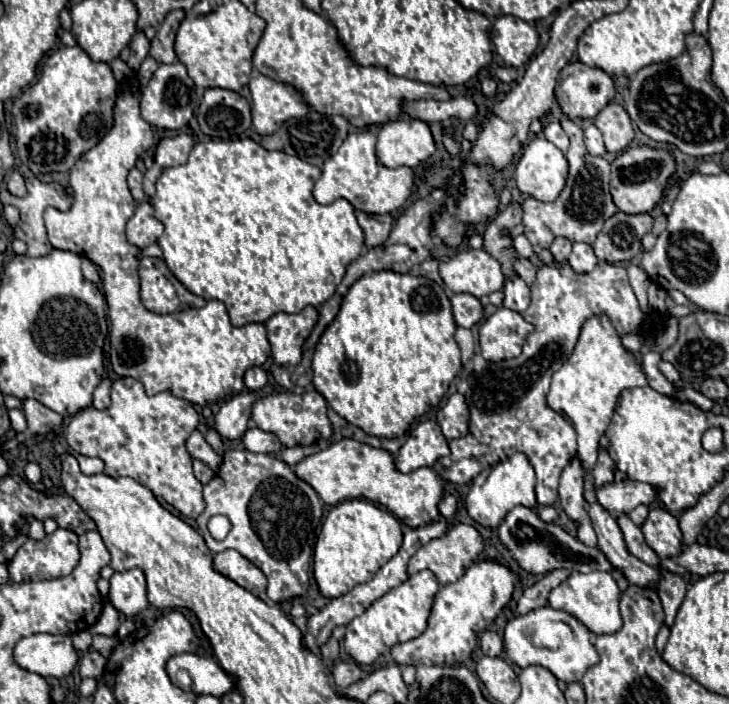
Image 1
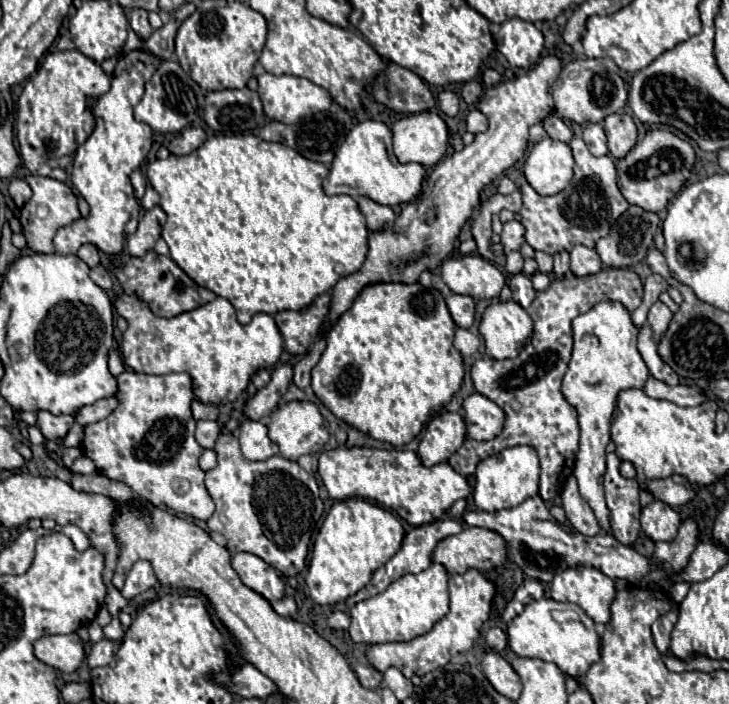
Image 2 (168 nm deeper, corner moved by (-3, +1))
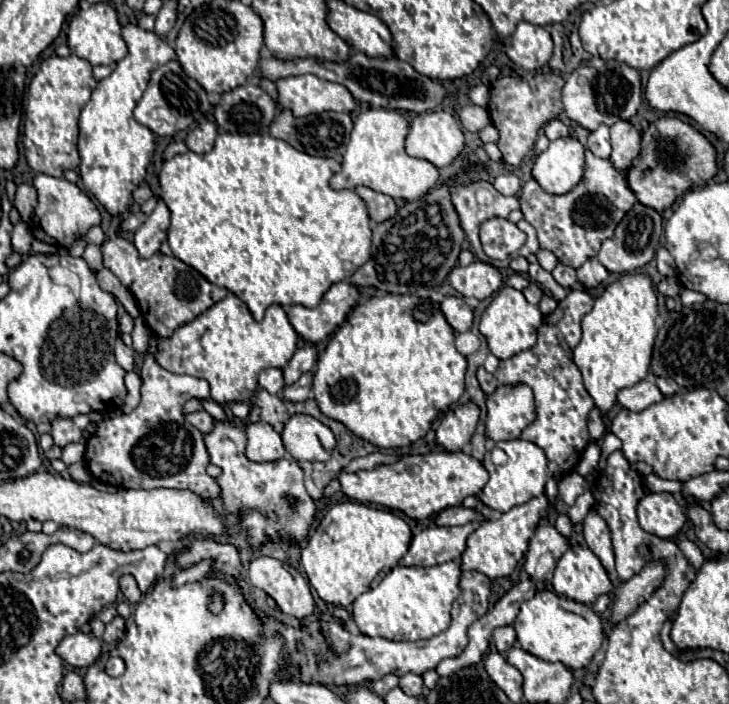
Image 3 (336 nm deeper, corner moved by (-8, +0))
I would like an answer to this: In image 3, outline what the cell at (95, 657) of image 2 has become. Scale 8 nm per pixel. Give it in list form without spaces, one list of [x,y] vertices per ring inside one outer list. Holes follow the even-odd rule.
[[[117,615],[111,623],[105,625],[105,633],[103,633],[103,641],[105,643],[113,643],[119,641],[125,635],[125,621],[121,615]]]

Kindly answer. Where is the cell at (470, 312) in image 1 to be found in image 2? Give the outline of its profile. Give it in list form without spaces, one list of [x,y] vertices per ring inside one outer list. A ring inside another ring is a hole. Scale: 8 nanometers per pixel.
[[[452,294],[446,298],[446,304],[448,304],[448,310],[450,310],[456,326],[470,328],[474,324],[474,312],[476,312],[474,298],[462,296],[462,294]]]

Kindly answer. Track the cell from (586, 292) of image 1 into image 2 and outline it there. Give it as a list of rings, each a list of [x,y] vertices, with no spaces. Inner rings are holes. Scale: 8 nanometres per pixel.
[[[602,268],[592,276],[558,276],[550,280],[548,290],[536,292],[532,306],[528,308],[530,318],[534,320],[534,336],[530,344],[510,360],[492,360],[480,358],[472,364],[472,382],[476,392],[496,402],[506,418],[502,432],[486,442],[464,442],[448,464],[462,476],[472,476],[476,466],[500,454],[504,448],[512,446],[532,446],[540,458],[540,496],[544,502],[552,502],[560,496],[566,478],[574,472],[576,452],[578,452],[578,418],[574,408],[562,398],[560,382],[568,368],[572,354],[572,320],[588,312],[598,302],[612,300],[620,302],[628,312],[634,312],[642,302],[642,282],[638,274],[630,268]],[[518,402],[520,410],[514,412],[512,404]]]

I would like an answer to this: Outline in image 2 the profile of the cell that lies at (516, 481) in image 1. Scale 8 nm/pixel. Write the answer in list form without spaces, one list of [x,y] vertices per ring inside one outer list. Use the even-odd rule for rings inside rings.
[[[530,446],[506,448],[502,450],[502,454],[490,456],[478,464],[474,502],[478,510],[484,510],[484,512],[514,508],[526,498],[534,498],[538,494],[538,476],[540,476],[540,464],[538,464],[538,454],[534,448]]]

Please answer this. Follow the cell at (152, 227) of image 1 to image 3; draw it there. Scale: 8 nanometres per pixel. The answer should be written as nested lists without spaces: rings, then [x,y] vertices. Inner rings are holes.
[[[157,199],[157,207],[145,219],[145,223],[135,231],[135,247],[141,257],[149,259],[153,253],[159,251],[159,245],[167,239],[169,229],[169,209],[163,199]]]

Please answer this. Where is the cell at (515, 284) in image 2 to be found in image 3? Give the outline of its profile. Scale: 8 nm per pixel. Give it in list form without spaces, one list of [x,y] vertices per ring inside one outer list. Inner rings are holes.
[[[529,283],[529,287],[523,289],[523,295],[531,305],[539,305],[539,301],[543,297],[543,289],[537,283]]]

